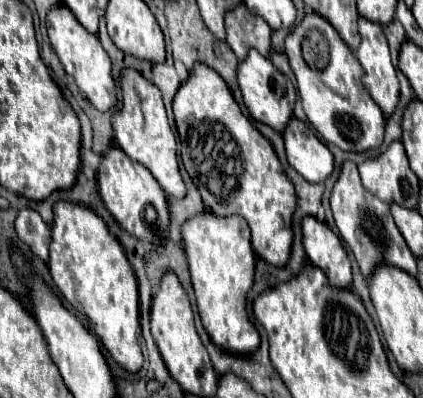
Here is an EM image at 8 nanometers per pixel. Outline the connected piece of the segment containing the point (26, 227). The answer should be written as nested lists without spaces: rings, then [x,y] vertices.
[[[22,209],[16,217],[16,233],[18,237],[30,245],[30,249],[44,261],[48,261],[48,245],[50,245],[50,227],[42,221],[42,217],[34,209]]]

